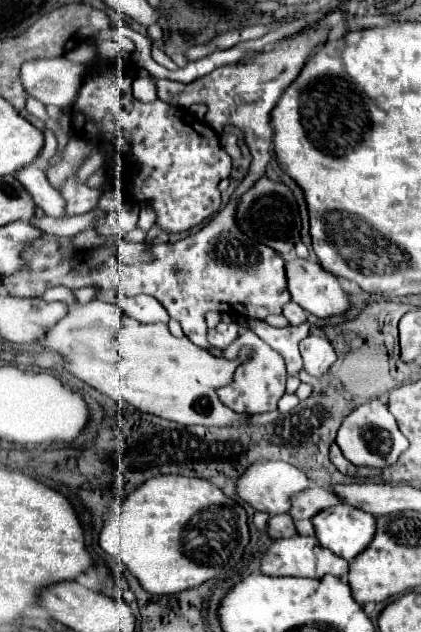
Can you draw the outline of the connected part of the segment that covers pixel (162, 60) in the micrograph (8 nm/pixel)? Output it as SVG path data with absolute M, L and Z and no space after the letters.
M153 48L151 56L153 56L153 60L155 60L157 64L161 64L161 66L165 66L165 68L169 68L169 70L177 70L177 64L175 64L165 52L161 52L159 48Z

